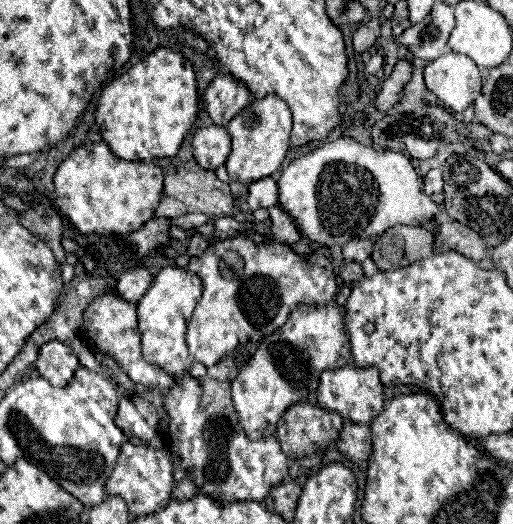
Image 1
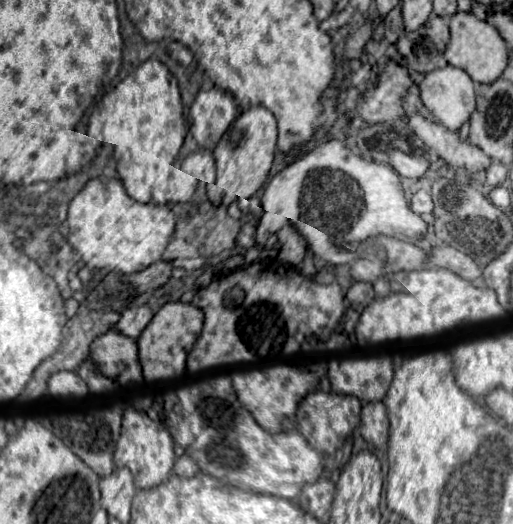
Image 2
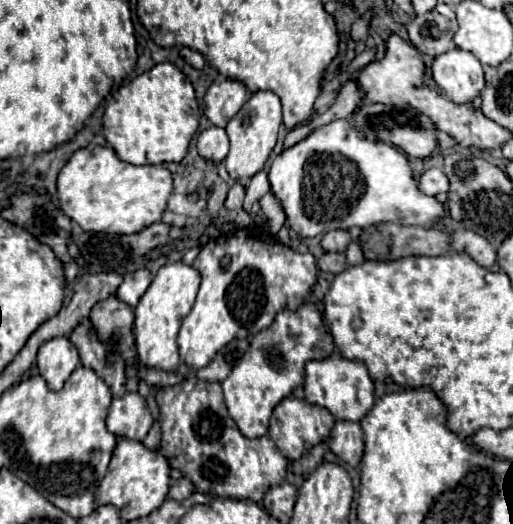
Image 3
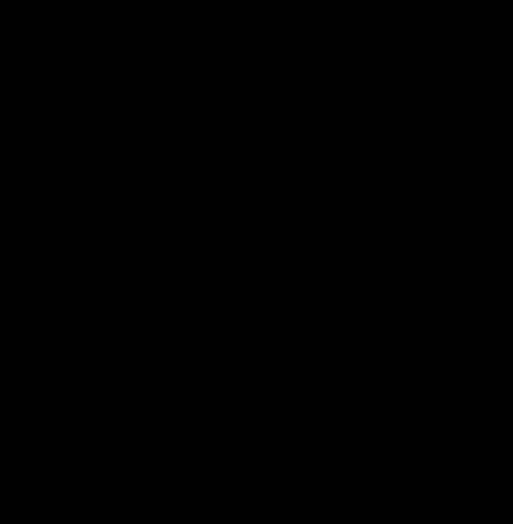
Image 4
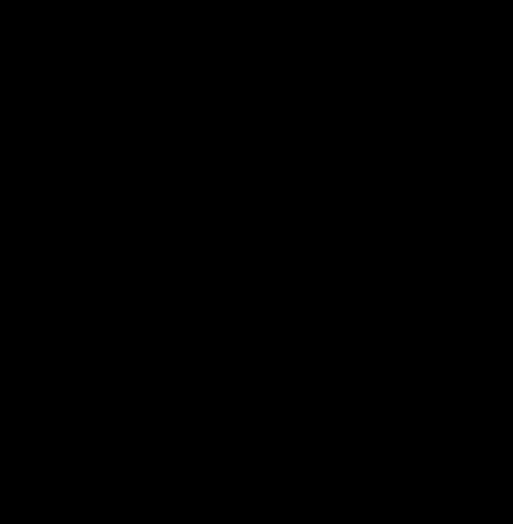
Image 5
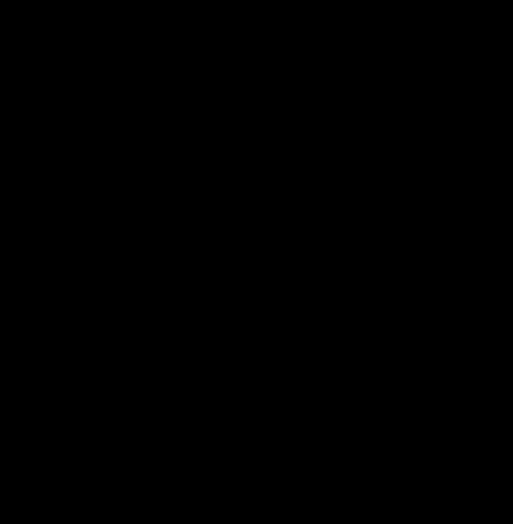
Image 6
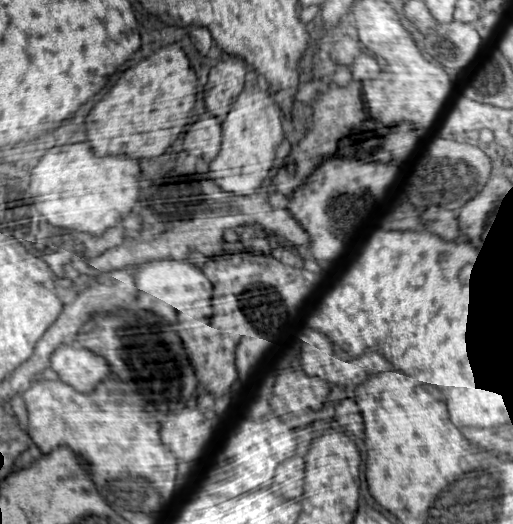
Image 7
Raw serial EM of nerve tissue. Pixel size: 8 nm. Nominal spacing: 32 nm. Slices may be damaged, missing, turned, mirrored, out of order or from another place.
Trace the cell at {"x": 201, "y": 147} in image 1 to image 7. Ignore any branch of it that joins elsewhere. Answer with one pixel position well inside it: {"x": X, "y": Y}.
{"x": 204, "y": 138}

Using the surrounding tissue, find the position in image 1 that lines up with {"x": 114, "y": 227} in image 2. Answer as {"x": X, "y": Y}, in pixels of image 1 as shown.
{"x": 102, "y": 189}

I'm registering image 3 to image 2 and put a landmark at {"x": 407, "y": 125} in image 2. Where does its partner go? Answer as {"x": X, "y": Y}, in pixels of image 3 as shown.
{"x": 415, "y": 104}

